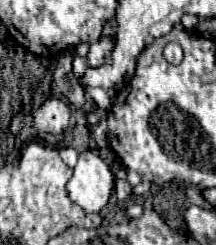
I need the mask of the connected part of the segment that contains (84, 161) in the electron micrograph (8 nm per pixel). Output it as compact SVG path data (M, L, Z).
M79 153L79 161L73 169L73 177L67 183L71 201L83 207L87 213L99 213L115 189L115 177L109 165L95 153Z

